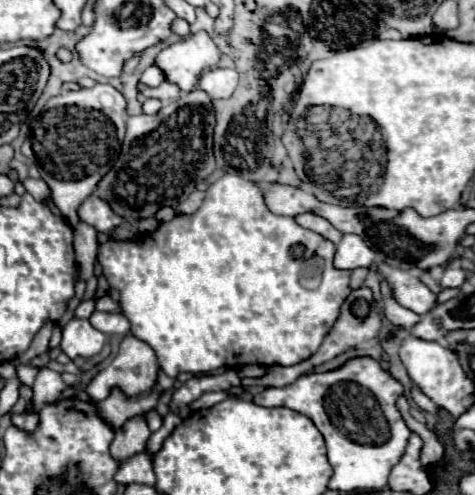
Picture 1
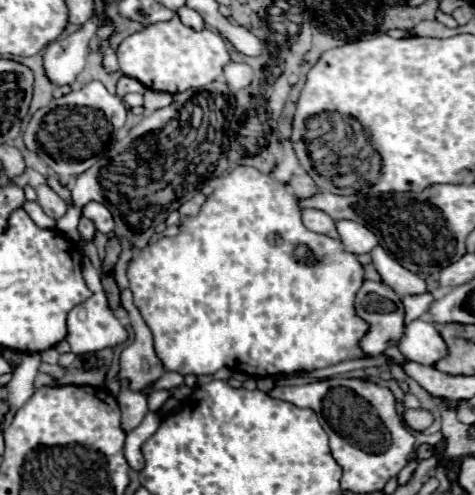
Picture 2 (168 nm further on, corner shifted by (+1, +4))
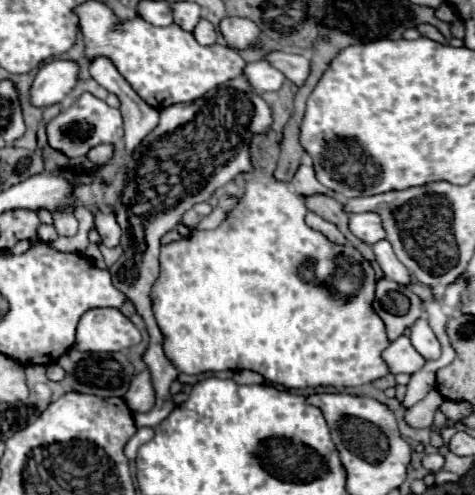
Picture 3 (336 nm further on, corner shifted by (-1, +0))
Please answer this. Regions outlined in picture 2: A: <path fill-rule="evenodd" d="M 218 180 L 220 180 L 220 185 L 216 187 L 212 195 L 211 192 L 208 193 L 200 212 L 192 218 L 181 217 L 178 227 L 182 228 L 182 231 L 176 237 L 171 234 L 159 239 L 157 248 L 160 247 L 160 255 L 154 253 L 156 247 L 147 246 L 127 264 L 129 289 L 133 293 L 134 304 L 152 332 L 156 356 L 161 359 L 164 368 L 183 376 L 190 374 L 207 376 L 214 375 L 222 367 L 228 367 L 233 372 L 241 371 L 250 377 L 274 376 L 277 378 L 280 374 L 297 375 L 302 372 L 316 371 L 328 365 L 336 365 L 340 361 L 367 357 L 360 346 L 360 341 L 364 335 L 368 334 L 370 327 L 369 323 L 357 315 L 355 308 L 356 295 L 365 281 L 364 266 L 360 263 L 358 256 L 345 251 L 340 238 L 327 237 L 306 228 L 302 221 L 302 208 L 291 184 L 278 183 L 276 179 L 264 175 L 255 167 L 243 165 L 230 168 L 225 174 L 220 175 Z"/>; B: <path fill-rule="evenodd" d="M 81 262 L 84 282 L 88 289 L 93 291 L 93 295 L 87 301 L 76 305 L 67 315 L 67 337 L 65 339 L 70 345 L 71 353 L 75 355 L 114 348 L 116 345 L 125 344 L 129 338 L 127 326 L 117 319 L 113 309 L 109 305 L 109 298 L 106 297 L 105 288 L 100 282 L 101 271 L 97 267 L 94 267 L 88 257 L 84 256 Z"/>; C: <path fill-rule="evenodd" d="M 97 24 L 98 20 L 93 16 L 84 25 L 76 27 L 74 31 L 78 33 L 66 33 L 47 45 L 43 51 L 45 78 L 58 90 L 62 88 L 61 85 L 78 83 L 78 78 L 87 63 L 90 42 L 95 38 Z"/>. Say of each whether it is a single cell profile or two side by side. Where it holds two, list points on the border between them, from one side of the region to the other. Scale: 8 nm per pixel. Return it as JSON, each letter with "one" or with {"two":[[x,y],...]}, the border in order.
{"A":"one","B":"one","C":"one"}

